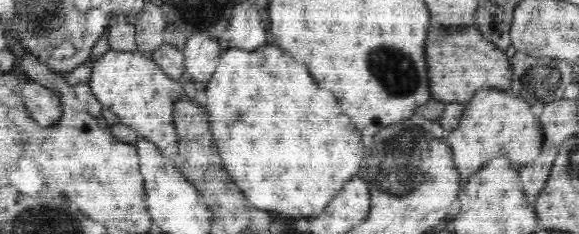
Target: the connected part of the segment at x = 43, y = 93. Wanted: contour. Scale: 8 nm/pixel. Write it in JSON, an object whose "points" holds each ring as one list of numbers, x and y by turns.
{"points":[[27,80,22,85,23,103,39,125,55,125,62,116,59,98,40,83]]}

